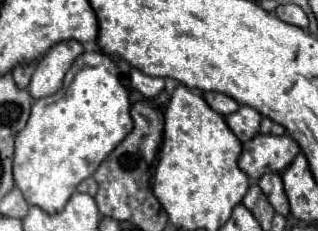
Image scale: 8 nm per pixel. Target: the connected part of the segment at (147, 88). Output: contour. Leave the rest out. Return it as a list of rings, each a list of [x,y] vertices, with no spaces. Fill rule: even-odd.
[[[135,67],[129,73],[129,81],[131,81],[131,87],[137,89],[139,93],[143,93],[147,99],[155,99],[165,87],[165,81],[161,77],[149,77]]]

